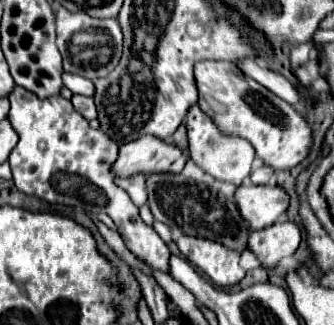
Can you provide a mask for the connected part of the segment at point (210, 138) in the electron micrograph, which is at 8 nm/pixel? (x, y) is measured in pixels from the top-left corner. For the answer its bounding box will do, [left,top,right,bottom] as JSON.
[185,105,255,185]

